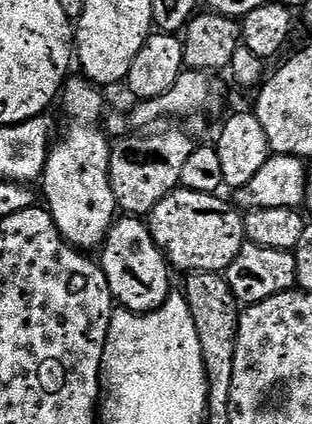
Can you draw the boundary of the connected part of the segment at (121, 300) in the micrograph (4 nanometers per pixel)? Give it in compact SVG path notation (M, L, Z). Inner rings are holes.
M122 217L111 227L106 242L100 248L100 266L108 277L110 292L117 306L128 311L145 313L166 303L172 293L172 268L156 245L149 226L138 217Z

